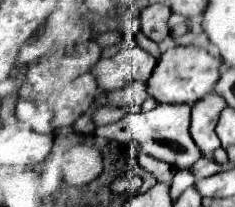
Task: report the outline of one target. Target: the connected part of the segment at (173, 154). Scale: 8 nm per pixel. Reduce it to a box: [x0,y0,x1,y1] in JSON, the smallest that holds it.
[95,104,203,168]

